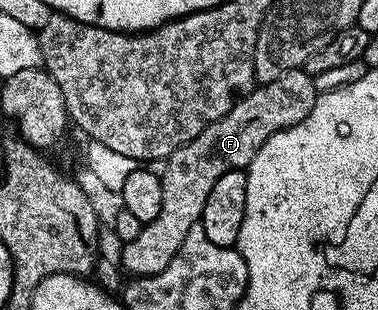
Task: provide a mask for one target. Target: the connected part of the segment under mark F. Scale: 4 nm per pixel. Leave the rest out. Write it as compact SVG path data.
M303 68L291 69L270 83L257 84L222 119L210 123L190 143L175 149L167 158L168 166L162 177L162 211L158 211L158 219L138 231L138 239L123 242L120 261L123 272L132 277L149 277L162 271L178 255L178 247L182 247L182 239L186 239L190 227L199 222L214 183L231 169L247 170L270 135L294 127L310 115L317 96L314 78Z

